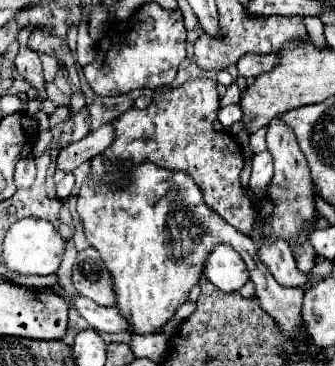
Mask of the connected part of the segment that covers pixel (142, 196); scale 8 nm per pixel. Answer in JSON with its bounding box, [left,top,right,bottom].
[78,156,304,342]

